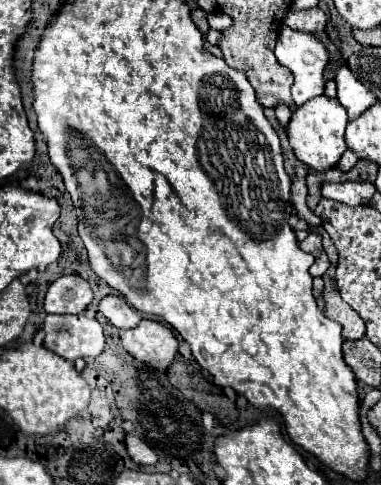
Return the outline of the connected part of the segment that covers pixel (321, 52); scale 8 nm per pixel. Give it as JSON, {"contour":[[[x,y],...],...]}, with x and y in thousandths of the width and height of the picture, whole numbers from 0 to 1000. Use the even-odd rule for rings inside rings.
{"contour":[[[740,56],[730,72],[730,89],[719,101],[719,113],[730,130],[756,138],[772,151],[772,175],[766,175],[766,204],[777,216],[798,216],[819,200],[835,200],[850,192],[850,138],[861,130],[861,105],[856,97],[824,76],[824,68],[798,68],[798,64],[772,64],[761,56]]]}

